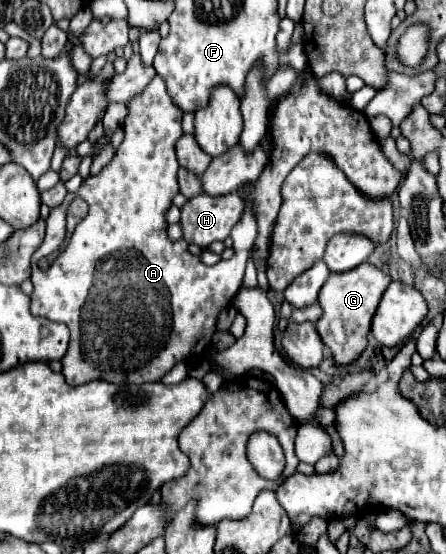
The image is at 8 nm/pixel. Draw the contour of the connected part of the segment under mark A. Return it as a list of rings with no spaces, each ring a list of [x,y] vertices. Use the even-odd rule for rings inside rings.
[[[158,75],[138,97],[132,97],[126,103],[126,109],[128,115],[122,123],[124,141],[116,149],[114,159],[98,175],[88,177],[76,193],[68,193],[64,203],[56,207],[66,209],[74,197],[82,197],[90,207],[88,215],[74,229],[68,247],[46,271],[32,263],[34,293],[30,311],[50,321],[64,323],[70,329],[70,345],[62,357],[62,375],[68,385],[82,385],[92,379],[104,379],[118,385],[128,381],[160,381],[176,361],[190,361],[204,355],[212,345],[210,337],[216,331],[216,317],[236,295],[244,277],[246,259],[258,237],[254,203],[246,193],[246,187],[252,183],[242,183],[236,193],[242,197],[246,209],[242,221],[232,229],[232,235],[236,235],[232,259],[206,267],[200,257],[188,251],[186,241],[168,241],[164,211],[172,205],[172,197],[178,193],[176,171],[180,165],[176,161],[174,143],[182,135],[182,109],[174,105],[166,83]]]

